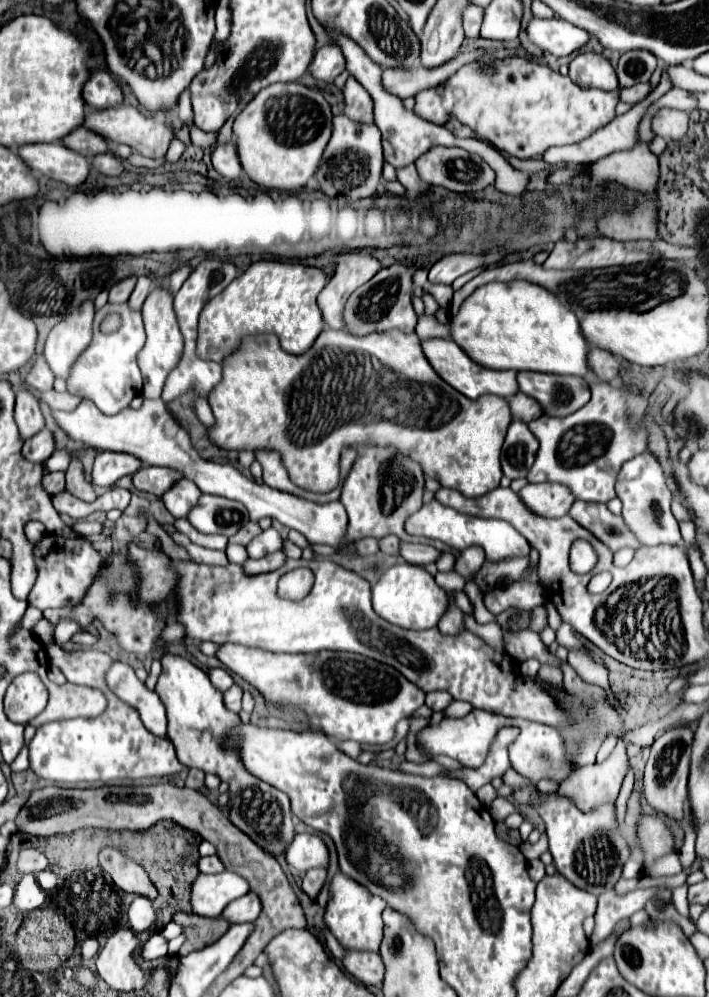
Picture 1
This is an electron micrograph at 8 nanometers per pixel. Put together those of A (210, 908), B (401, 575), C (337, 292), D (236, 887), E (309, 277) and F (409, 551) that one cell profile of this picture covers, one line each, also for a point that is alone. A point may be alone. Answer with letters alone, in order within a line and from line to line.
A D
B
C
E
F

